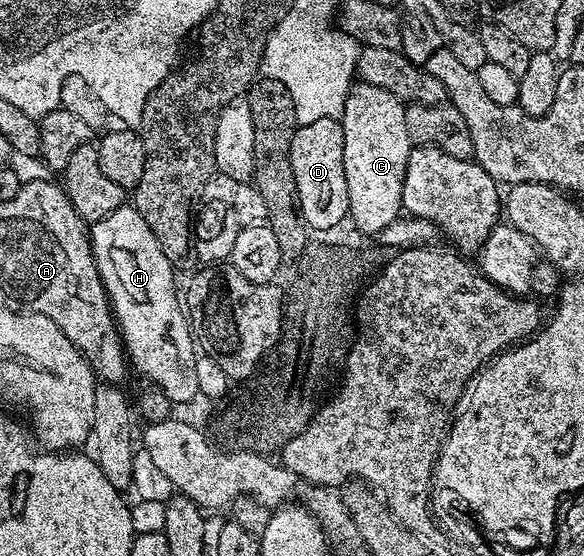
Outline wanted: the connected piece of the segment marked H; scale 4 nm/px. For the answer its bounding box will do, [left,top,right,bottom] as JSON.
[88,205,200,404]

